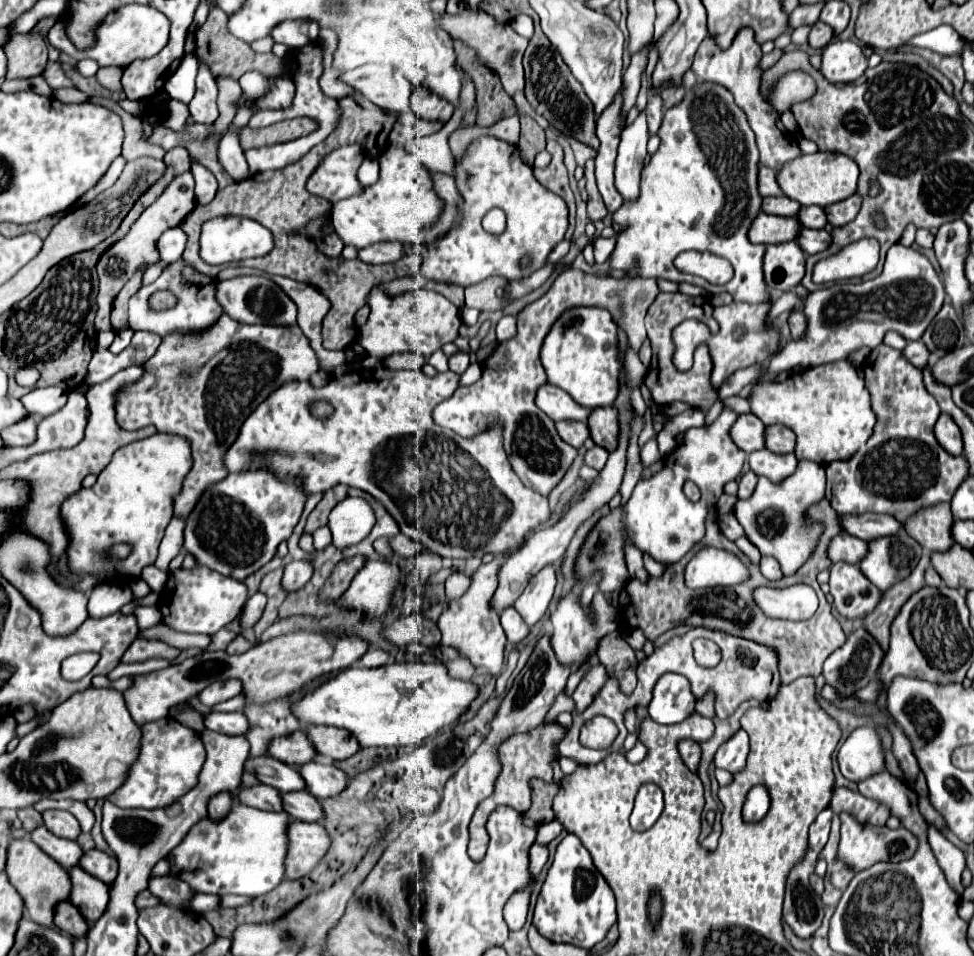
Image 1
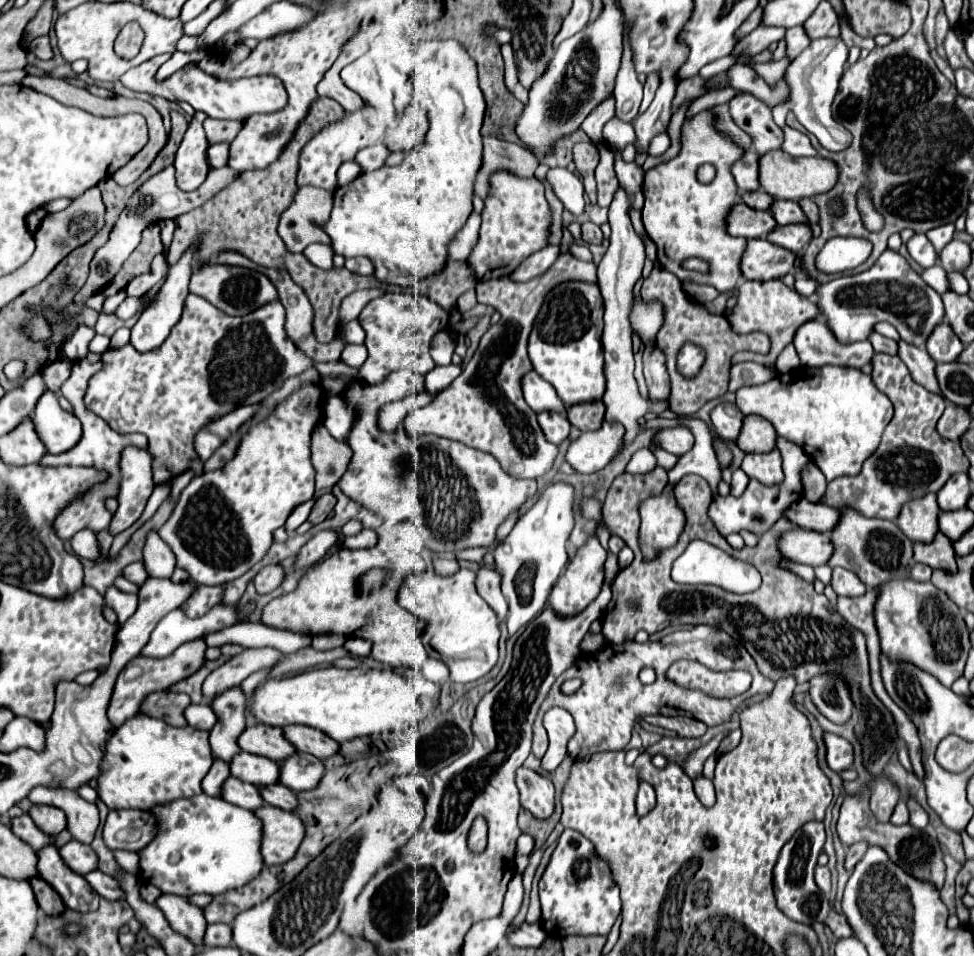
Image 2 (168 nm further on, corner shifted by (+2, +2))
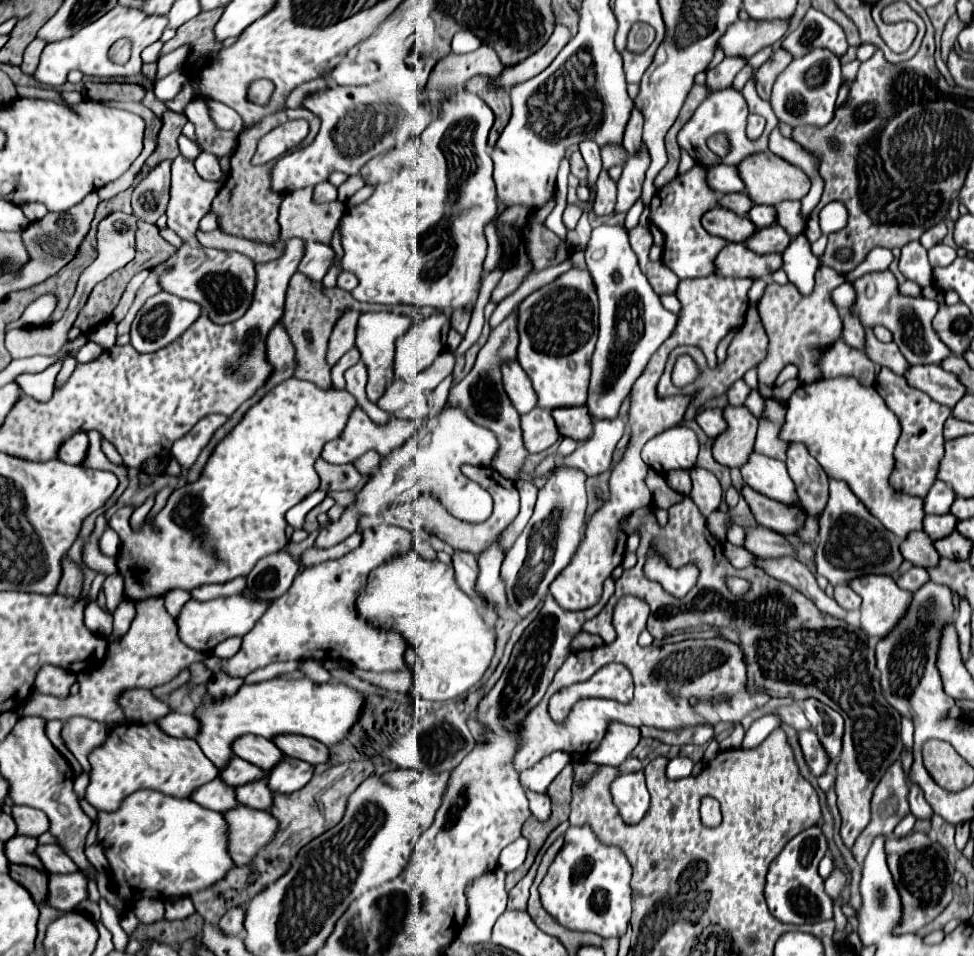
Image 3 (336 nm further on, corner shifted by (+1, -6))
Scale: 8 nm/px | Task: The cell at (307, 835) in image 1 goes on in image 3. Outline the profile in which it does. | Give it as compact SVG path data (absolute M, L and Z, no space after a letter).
M248 806L234 808L232 812L226 812L224 818L228 818L230 824L228 840L232 840L232 856L238 866L250 864L260 850L272 842L280 828L270 812L252 810Z

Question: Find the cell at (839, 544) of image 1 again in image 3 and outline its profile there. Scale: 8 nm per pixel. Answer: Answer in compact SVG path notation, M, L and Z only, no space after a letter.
M764 526L748 528L744 548L760 558L784 558L784 556L796 558L794 546L782 534L776 534Z

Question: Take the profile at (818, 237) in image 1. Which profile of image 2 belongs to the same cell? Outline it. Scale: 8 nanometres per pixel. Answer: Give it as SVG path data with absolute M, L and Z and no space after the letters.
M789 224L789 226L777 226L775 232L769 232L765 236L769 242L787 248L791 252L799 252L803 246L811 240L811 230L807 224Z

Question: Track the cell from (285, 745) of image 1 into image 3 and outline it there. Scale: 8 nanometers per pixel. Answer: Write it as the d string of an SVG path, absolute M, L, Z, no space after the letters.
M252 734L236 740L236 744L232 744L232 750L236 756L260 766L266 772L272 770L274 764L280 762L280 758L284 756L282 750L272 740L266 740L262 736L252 736Z

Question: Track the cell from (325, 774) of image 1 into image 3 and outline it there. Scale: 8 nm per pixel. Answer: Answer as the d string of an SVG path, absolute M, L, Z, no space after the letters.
M284 756L268 774L268 786L278 794L292 794L304 788L314 776L314 766L290 756Z

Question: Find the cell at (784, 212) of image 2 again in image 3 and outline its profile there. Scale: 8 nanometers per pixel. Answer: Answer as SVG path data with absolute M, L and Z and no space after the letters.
M754 206L752 212L748 214L748 218L758 226L758 228L768 228L772 224L778 222L778 216L776 216L776 208L774 206Z

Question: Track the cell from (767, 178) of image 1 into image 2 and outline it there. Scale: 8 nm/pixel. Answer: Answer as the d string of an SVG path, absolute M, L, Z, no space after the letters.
M755 150L743 152L743 156L733 164L731 174L735 176L735 184L741 192L749 192L759 188L759 154Z

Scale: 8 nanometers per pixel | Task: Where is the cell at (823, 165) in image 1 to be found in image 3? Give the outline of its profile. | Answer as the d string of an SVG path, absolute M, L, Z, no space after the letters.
M760 152L756 156L748 156L748 160L742 160L738 168L740 168L740 176L744 176L748 196L756 204L778 206L784 200L802 200L810 190L810 178L798 166L778 158L772 152Z

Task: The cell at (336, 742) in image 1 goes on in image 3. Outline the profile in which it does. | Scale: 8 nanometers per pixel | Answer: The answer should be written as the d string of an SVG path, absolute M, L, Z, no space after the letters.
M282 734L274 738L274 744L292 758L304 760L308 764L324 764L328 760L328 748L308 736L298 736L298 734Z

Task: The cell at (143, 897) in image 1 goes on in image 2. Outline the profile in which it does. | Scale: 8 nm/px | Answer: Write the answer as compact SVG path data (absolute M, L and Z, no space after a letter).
M93 870L93 872L85 874L83 878L91 884L91 888L99 896L103 896L107 900L119 900L119 898L123 898L123 892L121 892L121 888L119 888L119 884L117 884L117 880L113 876L107 876L107 874L99 872L99 870Z

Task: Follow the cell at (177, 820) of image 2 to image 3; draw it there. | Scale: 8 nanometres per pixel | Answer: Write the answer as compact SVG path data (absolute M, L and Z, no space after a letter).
M136 792L116 812L98 812L98 842L110 860L112 888L126 900L180 898L218 884L236 864L230 856L230 826L220 812L212 812L194 800L172 800L160 792Z

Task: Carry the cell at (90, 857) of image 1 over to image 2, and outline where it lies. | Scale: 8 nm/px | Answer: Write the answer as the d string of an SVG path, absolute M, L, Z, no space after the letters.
M71 840L65 846L61 846L59 854L67 862L67 866L81 876L85 876L87 872L97 868L97 854L93 852L93 848L87 844L81 844L77 840Z

